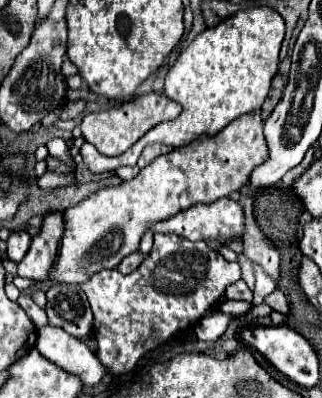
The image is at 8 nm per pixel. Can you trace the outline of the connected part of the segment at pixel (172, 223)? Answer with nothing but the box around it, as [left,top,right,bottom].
[139,198,243,254]

